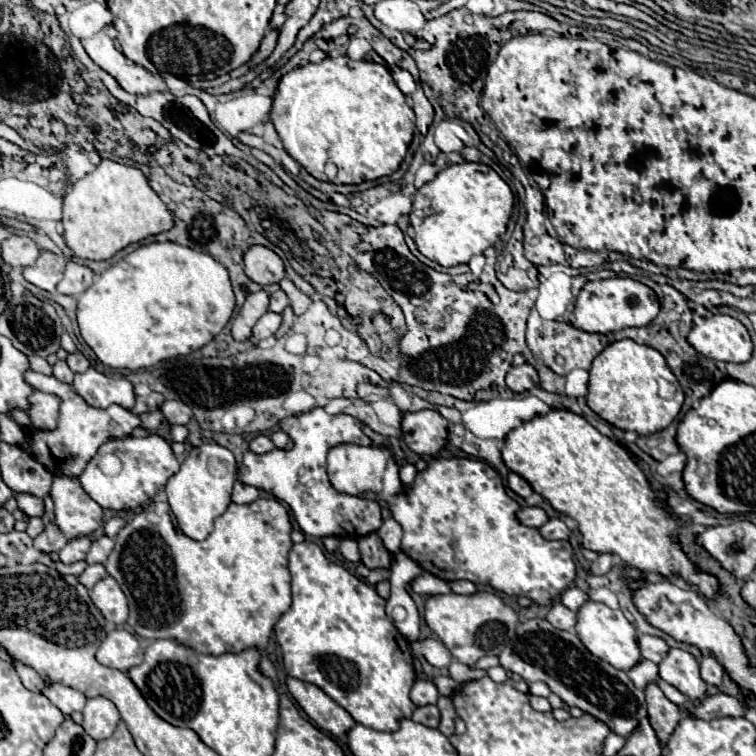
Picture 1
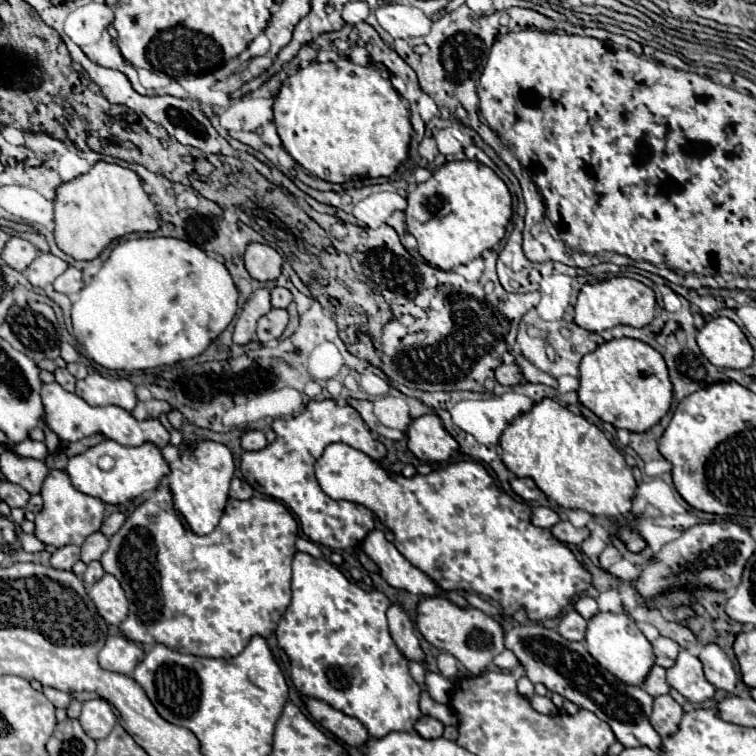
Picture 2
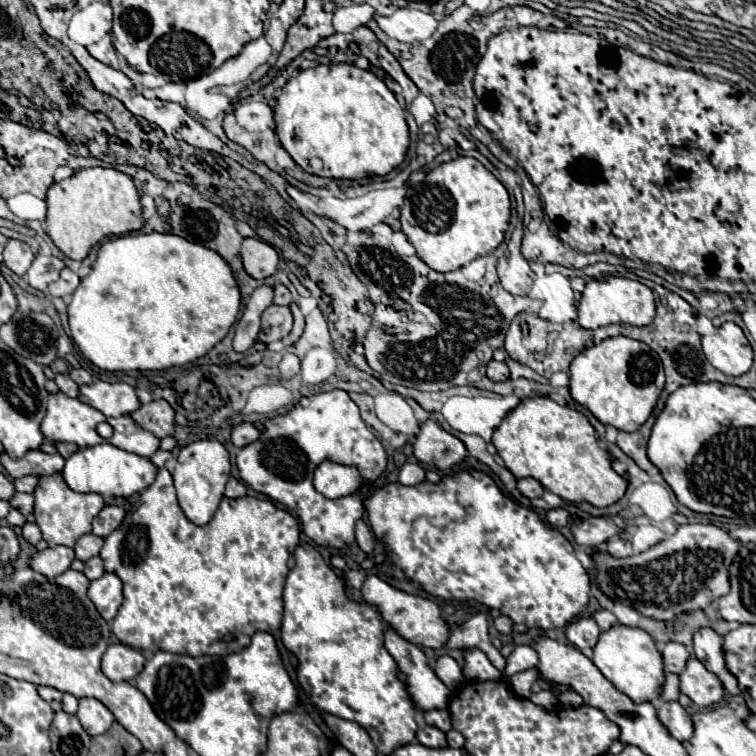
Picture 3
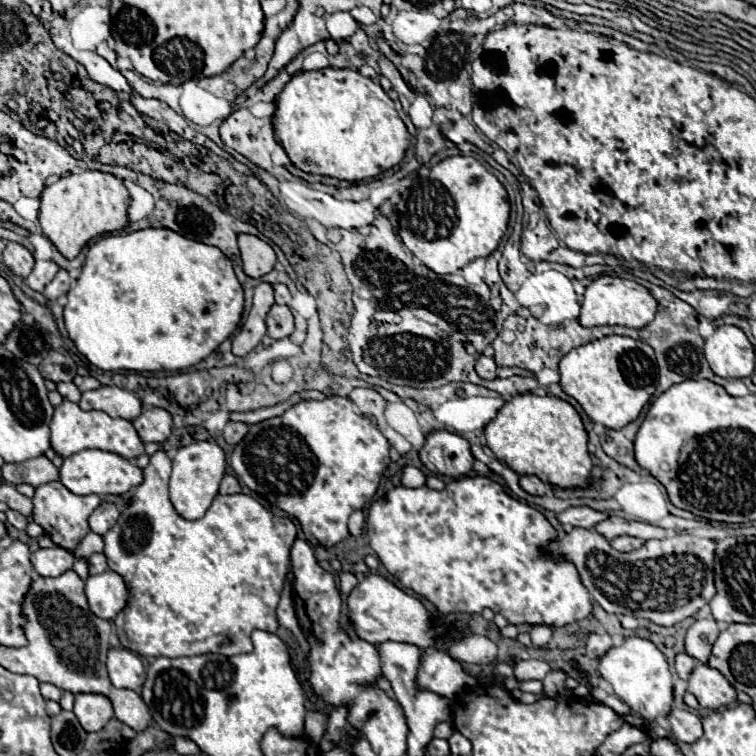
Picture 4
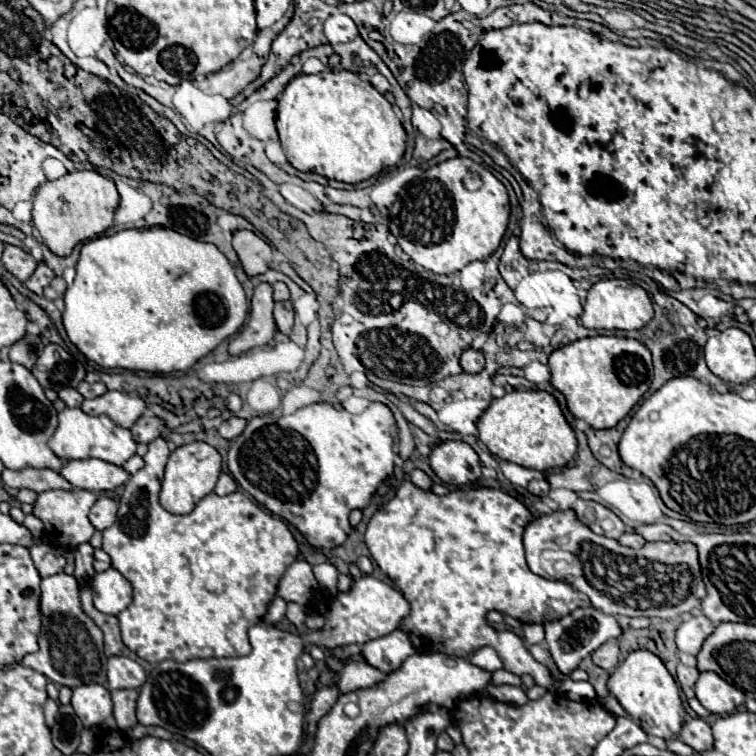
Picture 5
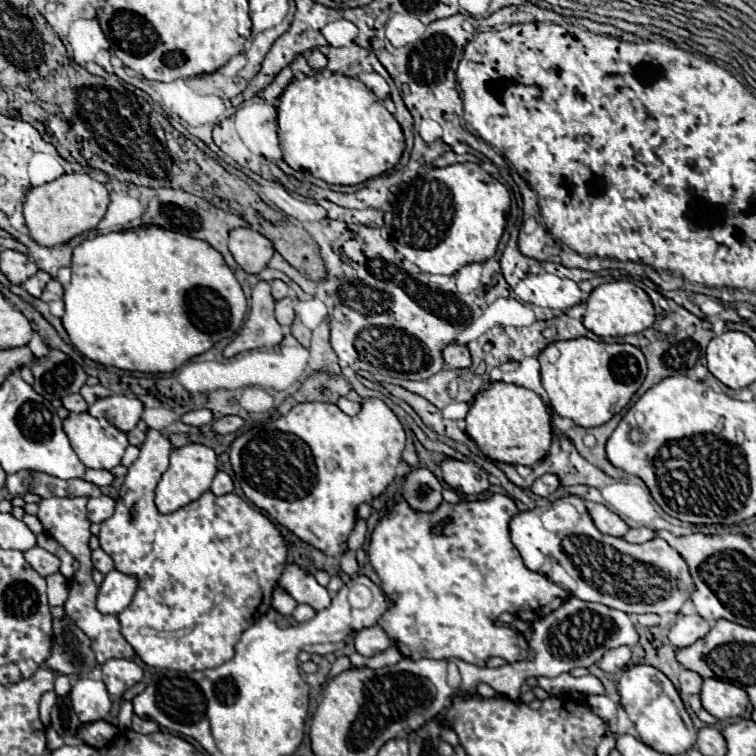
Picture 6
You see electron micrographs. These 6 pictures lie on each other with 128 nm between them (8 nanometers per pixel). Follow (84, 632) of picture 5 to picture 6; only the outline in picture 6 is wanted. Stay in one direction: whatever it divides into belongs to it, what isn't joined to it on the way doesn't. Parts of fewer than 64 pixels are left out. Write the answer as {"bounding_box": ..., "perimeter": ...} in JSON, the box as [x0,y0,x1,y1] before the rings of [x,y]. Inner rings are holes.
{"bounding_box":[44,572,96,676],"perimeter":[[[56,572],[56,574],[48,576],[46,582],[48,582],[48,604],[50,604],[50,608],[64,606],[68,600],[68,580],[60,572]],[[68,616],[54,620],[52,654],[44,660],[44,666],[56,674],[86,676],[96,668],[96,654],[92,652],[92,640],[68,620]]]}

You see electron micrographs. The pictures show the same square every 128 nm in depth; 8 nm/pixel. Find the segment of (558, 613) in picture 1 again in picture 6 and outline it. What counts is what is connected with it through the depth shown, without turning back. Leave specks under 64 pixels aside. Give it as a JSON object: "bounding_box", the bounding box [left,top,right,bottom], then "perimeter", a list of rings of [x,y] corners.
{"bounding_box":[598,646,630,672],"perimeter":[[[620,646],[620,648],[612,648],[608,650],[600,660],[598,660],[598,668],[604,672],[620,672],[622,668],[626,668],[630,662],[630,648],[628,646]]]}

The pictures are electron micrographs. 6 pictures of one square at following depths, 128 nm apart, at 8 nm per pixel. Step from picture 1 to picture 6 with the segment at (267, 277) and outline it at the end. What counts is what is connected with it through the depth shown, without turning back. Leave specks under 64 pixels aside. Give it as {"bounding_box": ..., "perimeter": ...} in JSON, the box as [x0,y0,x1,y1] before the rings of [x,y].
{"bounding_box":[230,228,274,274],"perimeter":[[[236,228],[230,232],[230,252],[248,274],[258,274],[268,266],[274,246],[252,228]]]}

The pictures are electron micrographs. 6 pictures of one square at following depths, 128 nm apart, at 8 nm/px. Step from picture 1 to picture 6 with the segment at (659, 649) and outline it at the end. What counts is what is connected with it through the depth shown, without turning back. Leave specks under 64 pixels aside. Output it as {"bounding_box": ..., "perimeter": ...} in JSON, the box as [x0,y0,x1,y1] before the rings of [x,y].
{"bounding_box":[680,670,702,694],"perimeter":[[[682,670],[680,672],[680,690],[684,694],[698,694],[700,686],[702,686],[700,674],[696,674],[692,670]]]}

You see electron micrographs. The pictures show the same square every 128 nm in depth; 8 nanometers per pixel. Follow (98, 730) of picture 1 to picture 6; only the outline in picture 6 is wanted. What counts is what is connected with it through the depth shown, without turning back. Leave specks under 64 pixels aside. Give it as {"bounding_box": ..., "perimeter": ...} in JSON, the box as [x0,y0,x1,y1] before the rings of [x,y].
{"bounding_box":[70,678,112,724],"perimeter":[[[80,678],[72,686],[70,700],[82,724],[104,720],[112,708],[112,698],[108,696],[108,690],[104,688],[104,684],[90,678]]]}

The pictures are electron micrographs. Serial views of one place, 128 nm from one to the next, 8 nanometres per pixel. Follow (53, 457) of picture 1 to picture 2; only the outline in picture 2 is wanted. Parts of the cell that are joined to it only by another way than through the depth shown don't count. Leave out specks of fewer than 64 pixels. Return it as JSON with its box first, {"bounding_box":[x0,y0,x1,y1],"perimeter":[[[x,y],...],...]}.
{"bounding_box":[42,382,170,448],"perimeter":[[[56,382],[42,384],[42,402],[44,402],[44,410],[48,414],[48,424],[62,442],[76,442],[90,434],[102,434],[107,439],[125,446],[138,446],[144,442],[152,442],[158,448],[163,448],[170,441],[170,433],[158,418],[138,421],[128,410],[124,410],[120,406],[94,408],[94,406],[86,404],[80,396],[60,388],[60,384],[56,384]]]}

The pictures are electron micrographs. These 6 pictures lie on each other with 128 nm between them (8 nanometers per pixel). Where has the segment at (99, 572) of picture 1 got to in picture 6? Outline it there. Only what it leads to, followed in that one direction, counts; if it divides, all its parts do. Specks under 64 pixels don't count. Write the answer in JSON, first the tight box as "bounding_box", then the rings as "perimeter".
{"bounding_box":[92,548,114,574],"perimeter":[[[98,548],[98,550],[92,552],[92,564],[94,564],[94,568],[100,570],[102,574],[108,574],[110,570],[114,570],[112,558],[110,558],[102,548]]]}

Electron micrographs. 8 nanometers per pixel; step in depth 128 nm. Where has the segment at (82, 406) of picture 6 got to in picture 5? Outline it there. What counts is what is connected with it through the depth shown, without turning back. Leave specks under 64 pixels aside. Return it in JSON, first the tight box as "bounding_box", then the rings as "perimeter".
{"bounding_box":[58,388,84,408],"perimeter":[[[62,388],[58,396],[66,402],[66,406],[72,406],[72,408],[80,408],[80,404],[84,402],[84,398],[74,388]]]}

